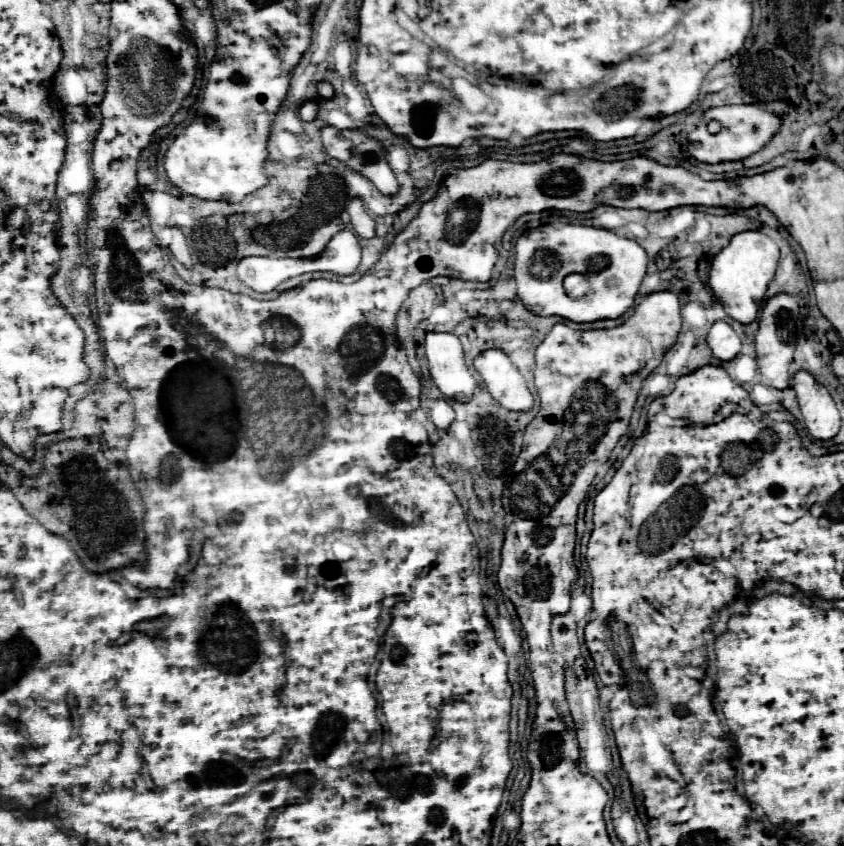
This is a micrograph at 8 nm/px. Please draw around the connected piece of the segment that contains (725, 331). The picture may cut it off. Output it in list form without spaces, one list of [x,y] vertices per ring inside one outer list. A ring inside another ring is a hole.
[[[715,322],[707,334],[707,344],[719,360],[733,360],[741,350],[741,338],[727,322]]]

